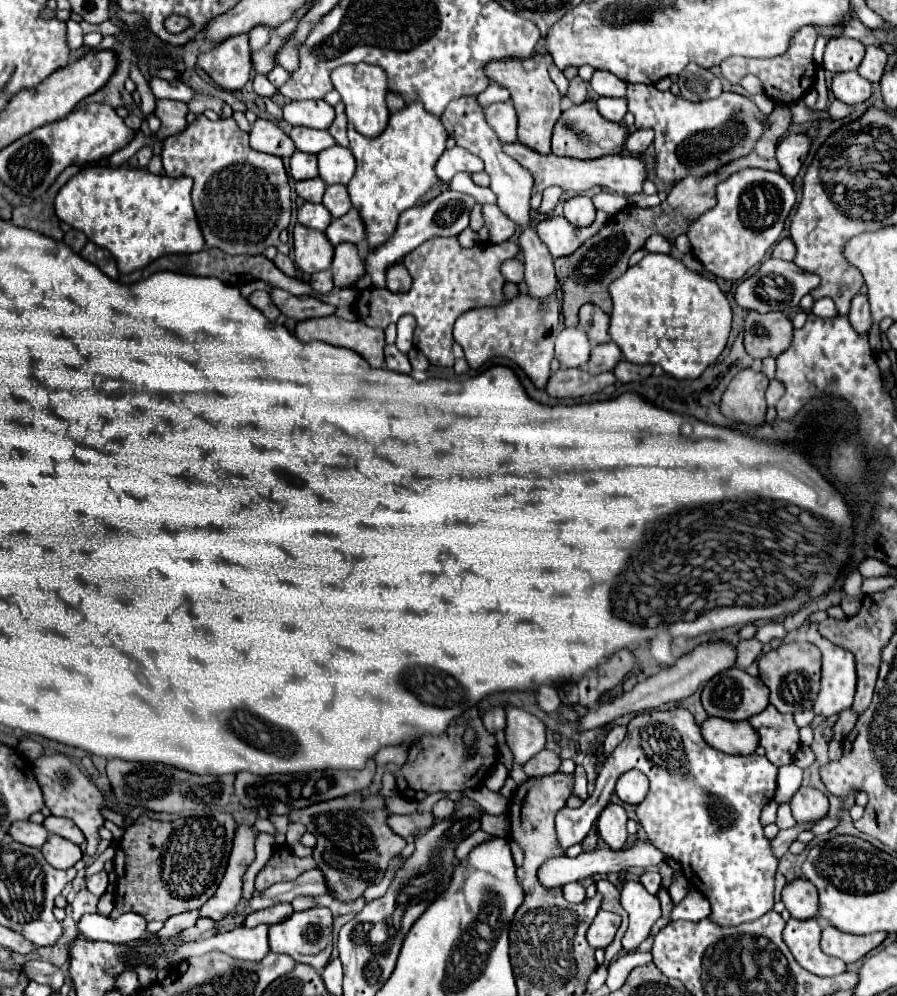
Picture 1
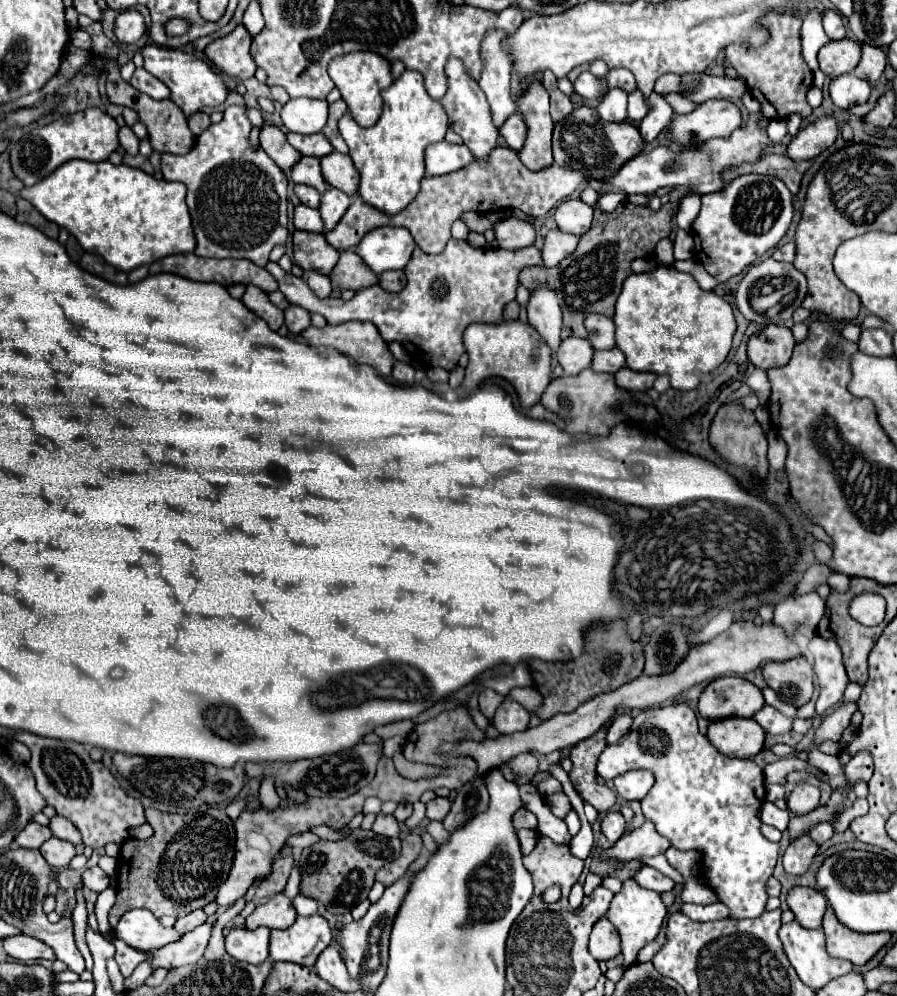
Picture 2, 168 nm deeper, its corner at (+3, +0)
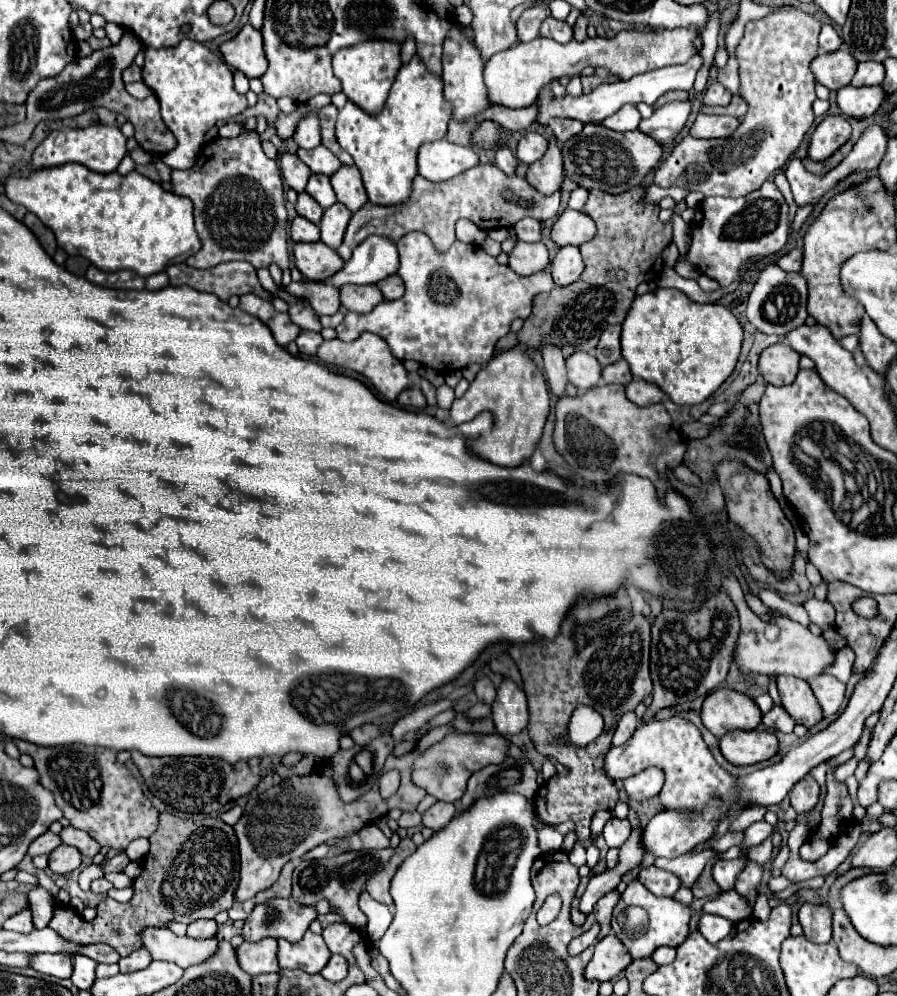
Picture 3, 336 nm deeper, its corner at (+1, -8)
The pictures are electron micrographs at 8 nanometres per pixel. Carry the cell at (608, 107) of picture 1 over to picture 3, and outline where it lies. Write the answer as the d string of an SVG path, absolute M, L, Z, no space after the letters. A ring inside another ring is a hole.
M627 104L625 108L617 110L613 116L605 118L603 120L603 126L611 128L611 130L617 130L617 132L627 132L627 130L635 130L641 122L641 114L635 106Z

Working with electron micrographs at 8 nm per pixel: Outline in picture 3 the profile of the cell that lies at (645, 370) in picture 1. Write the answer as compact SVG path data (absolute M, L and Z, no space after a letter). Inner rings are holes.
M631 380L627 384L627 398L637 404L637 406L651 406L651 404L657 404L661 400L663 392L661 388L657 388L655 384L651 382L645 382L645 380Z

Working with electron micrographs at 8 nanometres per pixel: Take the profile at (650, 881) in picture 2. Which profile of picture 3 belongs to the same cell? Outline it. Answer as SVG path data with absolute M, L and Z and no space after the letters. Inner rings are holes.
M655 866L643 868L637 878L655 896L667 896L667 898L671 898L679 890L679 886L681 886L681 882L679 882L679 878L675 874L659 870Z

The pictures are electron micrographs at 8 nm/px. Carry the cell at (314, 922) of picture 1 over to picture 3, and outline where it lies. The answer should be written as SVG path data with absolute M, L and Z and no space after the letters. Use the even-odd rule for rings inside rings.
M307 930L305 936L295 944L281 938L277 958L279 958L279 968L283 968L283 970L299 968L309 974L317 974L329 962L331 952L329 952L327 944L323 942L321 934L313 934L311 930Z

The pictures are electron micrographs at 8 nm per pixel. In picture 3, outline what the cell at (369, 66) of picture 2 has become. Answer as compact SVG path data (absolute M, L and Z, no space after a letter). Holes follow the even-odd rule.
M363 42L355 44L351 48L343 48L333 56L333 72L341 80L343 94L347 100L357 104L367 114L377 116L387 100L387 94L395 82L395 76L401 68L399 60L399 44L387 44L387 42Z

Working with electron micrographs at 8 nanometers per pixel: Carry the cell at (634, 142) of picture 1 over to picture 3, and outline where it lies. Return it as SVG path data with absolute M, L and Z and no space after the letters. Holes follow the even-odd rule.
M671 102L653 112L651 118L641 120L639 130L659 144L669 144L681 132L691 112L691 102Z

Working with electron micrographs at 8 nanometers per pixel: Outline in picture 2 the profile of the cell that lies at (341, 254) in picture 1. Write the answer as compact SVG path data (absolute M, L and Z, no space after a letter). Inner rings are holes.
M353 250L341 252L341 258L333 268L333 272L329 274L329 278L333 282L333 290L337 292L343 292L343 290L359 292L363 288L375 286L379 280L377 274L371 272Z

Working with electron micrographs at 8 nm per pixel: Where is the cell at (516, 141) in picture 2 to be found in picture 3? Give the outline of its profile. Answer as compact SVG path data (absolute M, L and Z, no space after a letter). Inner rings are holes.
M527 132L523 134L523 138L519 140L517 144L517 150L515 150L515 156L525 162L525 164L533 164L535 160L539 160L543 154L545 154L545 144L547 140L537 134L537 132Z

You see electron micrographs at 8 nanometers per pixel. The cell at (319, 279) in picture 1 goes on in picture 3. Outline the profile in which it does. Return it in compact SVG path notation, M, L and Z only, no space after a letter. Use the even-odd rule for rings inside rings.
M301 280L301 282L291 282L285 290L289 290L289 294L295 294L299 298L305 298L319 316L321 314L335 314L341 306L339 288L335 288L329 282Z

